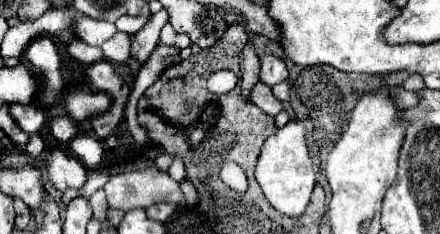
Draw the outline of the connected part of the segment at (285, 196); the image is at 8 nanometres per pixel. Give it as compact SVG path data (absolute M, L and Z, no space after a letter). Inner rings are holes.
M290 120L286 126L278 128L276 134L266 138L256 164L256 182L260 184L266 200L278 212L296 218L306 210L312 188L316 184L316 172L306 146L306 126L302 120Z

